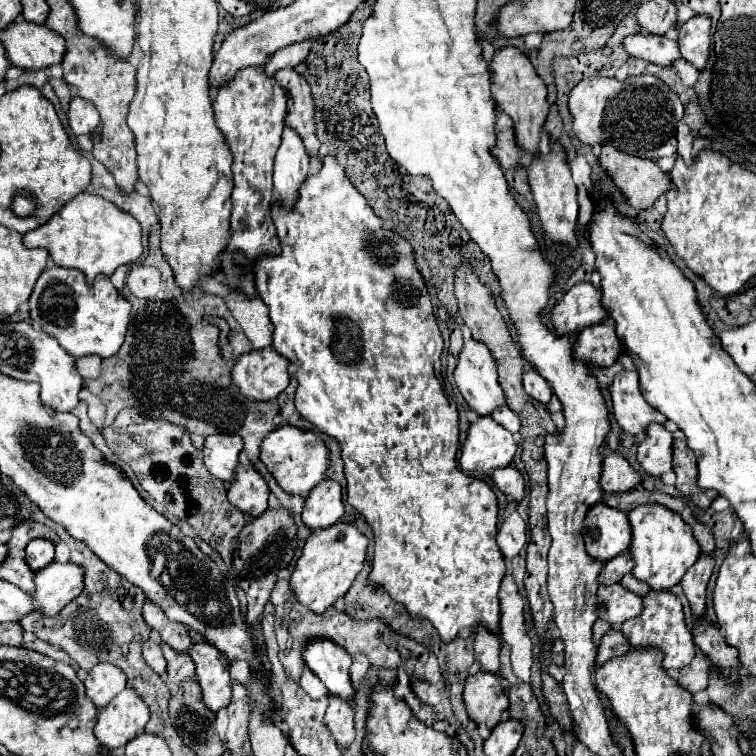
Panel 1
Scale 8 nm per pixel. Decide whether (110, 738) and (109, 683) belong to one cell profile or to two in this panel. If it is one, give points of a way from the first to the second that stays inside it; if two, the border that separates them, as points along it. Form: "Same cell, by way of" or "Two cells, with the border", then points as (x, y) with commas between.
Two cells, with the border (98, 709), (107, 707), (107, 704), (110, 704), (111, 700), (113, 700), (115, 696), (118, 696), (119, 692), (122, 692), (128, 685)

